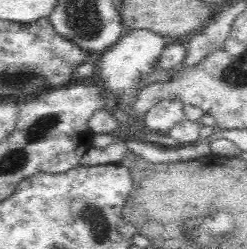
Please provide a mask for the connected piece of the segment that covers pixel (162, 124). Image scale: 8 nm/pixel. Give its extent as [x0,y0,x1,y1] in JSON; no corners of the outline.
[142,100,184,136]

